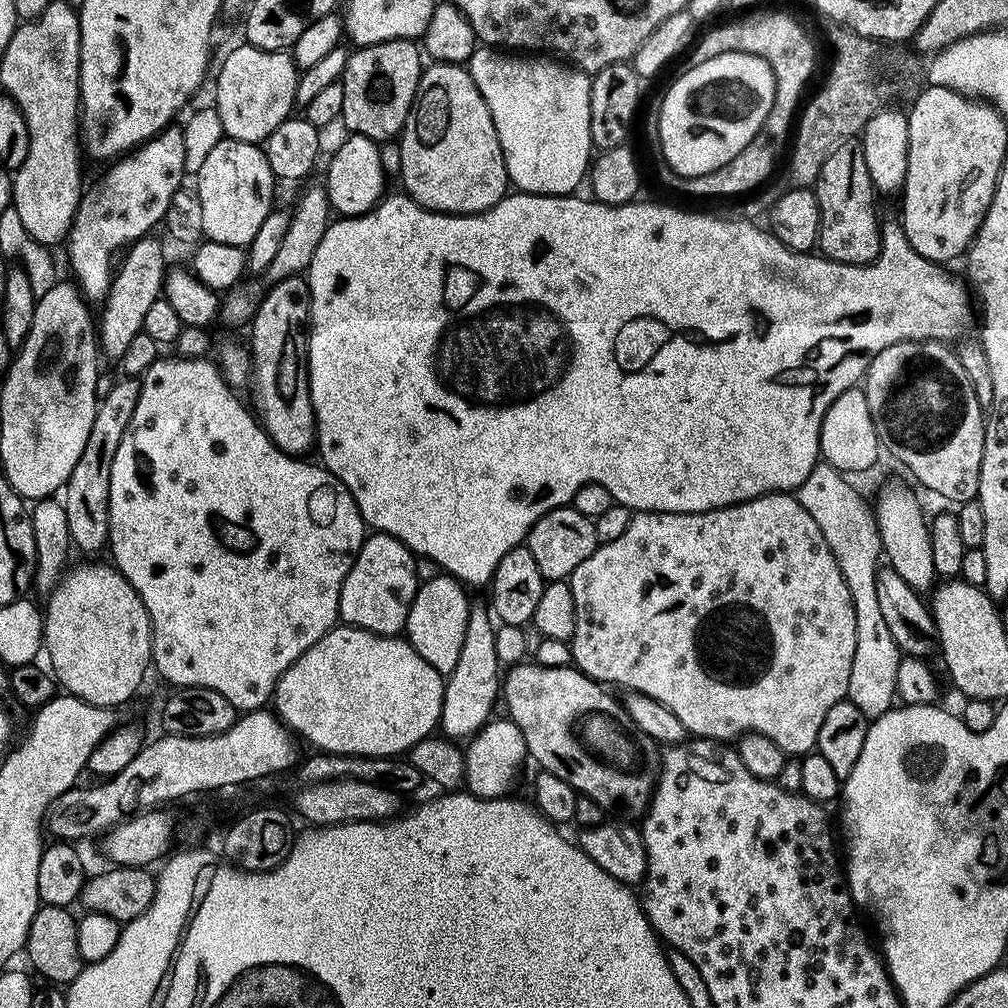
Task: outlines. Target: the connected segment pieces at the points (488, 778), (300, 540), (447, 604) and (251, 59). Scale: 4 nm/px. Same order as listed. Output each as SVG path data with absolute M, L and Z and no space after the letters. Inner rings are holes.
M507 718L493 719L484 725L475 736L467 741L464 754L462 752L462 780L466 783L467 791L477 796L479 800L498 800L509 795L508 792L516 784L516 779L520 776L520 767L523 766L524 760L529 759L528 747L522 738L522 730L518 730L518 726Z
M168 356L165 360L156 360L148 369L145 370L144 376L140 380L140 397L138 406L134 410L134 418L130 418L130 426L126 434L122 434L122 442L118 442L118 454L114 454L114 466L110 466L110 502L108 503L108 513L110 522L108 523L108 544L110 552L112 548L111 559L115 567L134 586L134 590L142 598L146 610L150 614L152 623L152 664L169 680L170 683L176 684L180 688L213 688L222 694L241 713L254 712L265 707L264 704L273 699L276 691L276 684L282 678L282 674L288 667L293 664L308 648L313 648L315 644L329 632L331 628L337 627L338 617L340 614L340 595L342 594L342 582L346 582L346 574L350 574L350 566L358 554L358 550L364 545L366 535L366 525L362 514L358 510L356 500L348 493L348 487L342 481L336 478L327 468L316 464L303 464L303 459L293 458L289 453L280 451L276 443L271 440L268 433L258 423L257 417L251 411L244 409L244 404L239 400L234 389L224 381L224 373L215 363L208 360L199 360L196 356Z
M441 574L432 581L426 581L417 587L416 597L410 606L406 639L414 646L414 650L418 650L418 654L422 654L422 658L426 658L426 662L430 662L430 666L434 666L434 670L438 670L442 674L452 672L454 666L458 666L458 654L462 654L462 641L466 639L470 599L468 600L464 591L466 588L461 581L447 574Z
M247 42L241 45L225 58L216 76L214 107L227 139L260 144L293 115L300 72L287 51L262 50Z

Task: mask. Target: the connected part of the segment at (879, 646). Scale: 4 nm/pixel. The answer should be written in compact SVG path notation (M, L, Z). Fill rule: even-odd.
M818 462L797 489L796 497L806 507L806 512L818 523L842 570L843 580L854 602L856 641L854 642L854 666L850 666L848 695L846 699L869 721L877 720L897 703L896 683L902 651L880 611L876 592L876 576L883 544L875 515L865 500L845 481L843 473L827 462Z

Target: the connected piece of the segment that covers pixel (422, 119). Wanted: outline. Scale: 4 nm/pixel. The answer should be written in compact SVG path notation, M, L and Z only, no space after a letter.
M432 62L429 65L429 68L427 65L420 73L420 90L416 94L416 103L414 105L414 123L411 126L405 127L398 137L398 143L401 148L401 166L398 179L404 183L403 191L407 195L419 202L423 208L428 208L432 212L447 212L449 214L479 214L486 212L494 207L499 200L504 199L510 188L508 171L506 170L506 162L504 161L504 151L498 142L498 134L494 130L494 118L490 118L490 110L478 90L478 86L474 86L472 75L468 72L467 67L439 62Z

